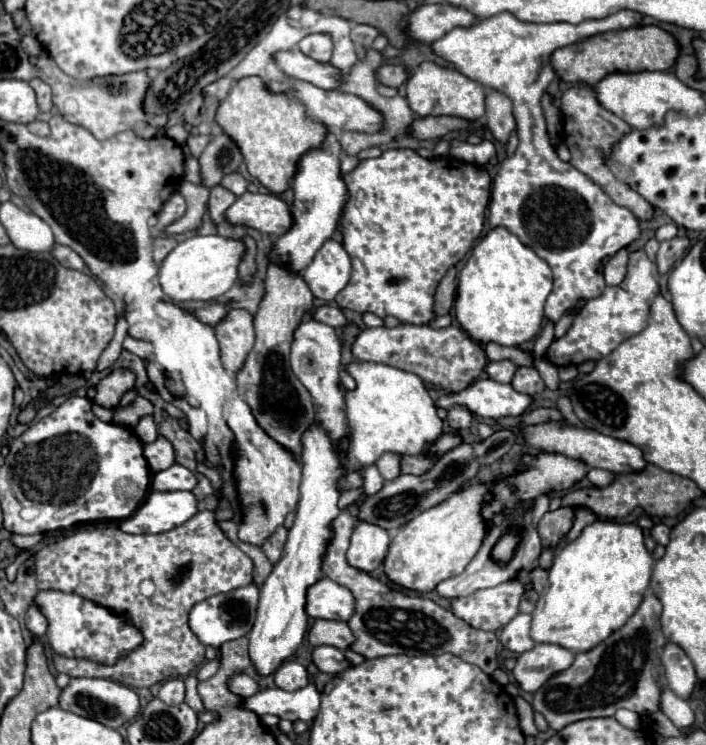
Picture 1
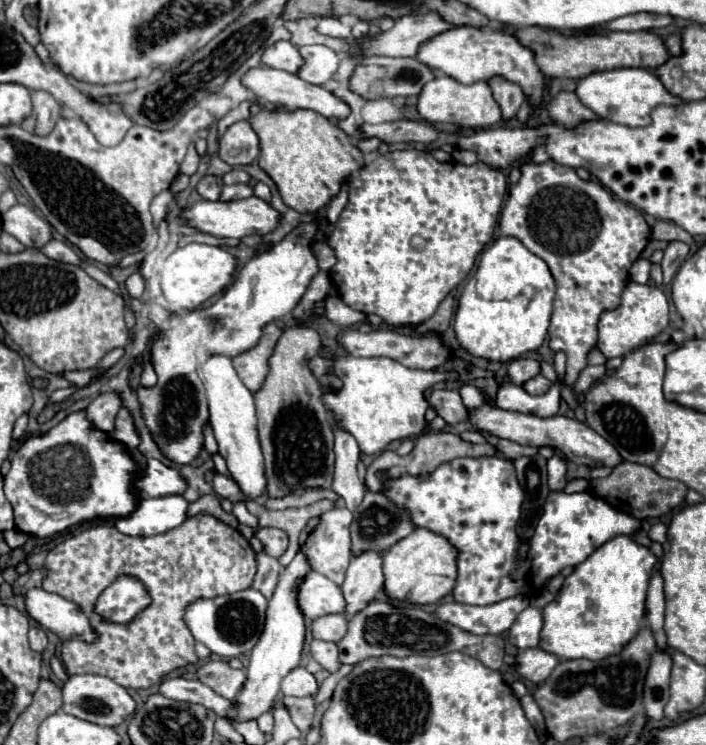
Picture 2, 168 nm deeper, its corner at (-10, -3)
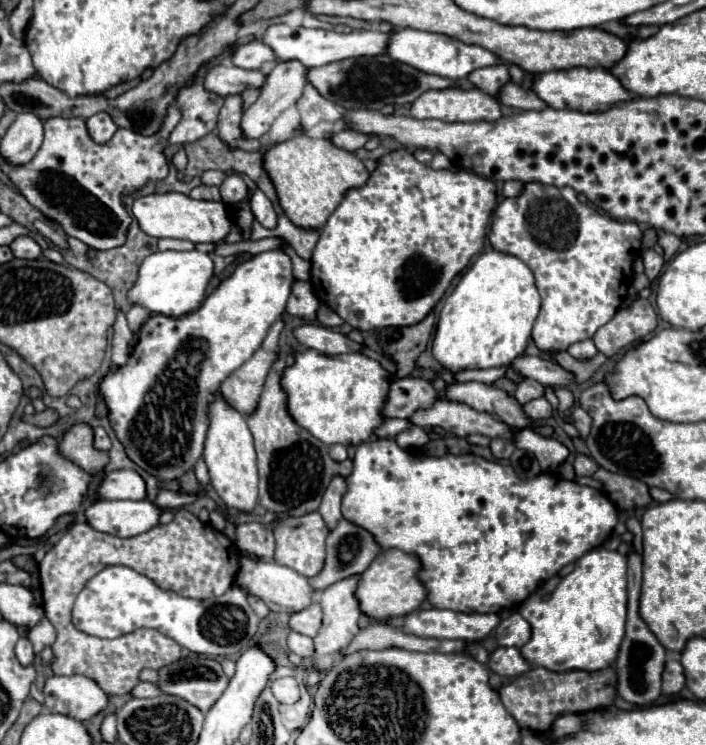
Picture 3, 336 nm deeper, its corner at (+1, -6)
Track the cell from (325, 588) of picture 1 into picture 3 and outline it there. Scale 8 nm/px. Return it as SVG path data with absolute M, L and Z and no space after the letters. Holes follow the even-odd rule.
M246 556L240 558L240 570L236 574L236 584L244 586L248 594L254 594L266 602L266 606L272 612L286 612L286 614L296 614L312 604L312 598L316 590L310 586L308 578L298 574L296 570L288 566L280 566L276 562L254 562Z

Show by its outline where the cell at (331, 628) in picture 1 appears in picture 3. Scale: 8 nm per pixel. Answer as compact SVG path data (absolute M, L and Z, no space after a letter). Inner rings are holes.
M312 602L312 606L308 606L302 612L296 612L290 616L290 628L294 628L294 632L306 634L310 638L314 638L318 634L322 626L322 610L318 602Z

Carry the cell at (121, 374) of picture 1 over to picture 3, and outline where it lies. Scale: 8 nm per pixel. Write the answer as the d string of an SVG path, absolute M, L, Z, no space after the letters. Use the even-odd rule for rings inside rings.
M86 422L74 424L62 438L60 450L66 458L76 462L80 468L88 470L90 474L98 474L110 462L106 450L94 448L94 430Z

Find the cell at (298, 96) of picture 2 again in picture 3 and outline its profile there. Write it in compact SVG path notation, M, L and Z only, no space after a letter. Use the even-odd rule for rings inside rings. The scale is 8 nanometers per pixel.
M218 64L208 70L206 90L220 96L232 96L242 94L248 88L262 88L264 82L266 74L260 70L244 70L232 64Z

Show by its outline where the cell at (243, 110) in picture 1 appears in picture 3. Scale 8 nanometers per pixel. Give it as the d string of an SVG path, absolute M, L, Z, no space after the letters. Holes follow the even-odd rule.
M298 128L290 140L278 142L266 150L262 154L262 164L276 188L282 210L300 228L320 230L342 202L344 192L368 180L368 170L356 154L336 148L330 138L310 138L302 128Z

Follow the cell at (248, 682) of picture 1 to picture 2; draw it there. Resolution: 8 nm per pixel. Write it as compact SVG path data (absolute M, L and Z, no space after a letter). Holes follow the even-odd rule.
M205 661L197 665L195 677L225 699L233 699L245 683L245 671L231 669L227 661Z

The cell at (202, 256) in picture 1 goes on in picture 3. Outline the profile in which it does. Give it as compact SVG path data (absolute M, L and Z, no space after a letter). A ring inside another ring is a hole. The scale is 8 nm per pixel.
M198 250L154 252L140 264L138 280L134 288L128 292L128 298L132 304L140 304L150 312L178 318L200 306L212 274L214 274L214 262L206 252Z

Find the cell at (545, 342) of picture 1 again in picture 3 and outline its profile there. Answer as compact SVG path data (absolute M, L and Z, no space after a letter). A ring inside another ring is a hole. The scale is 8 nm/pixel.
M536 398L536 400L532 400L532 402L526 402L526 404L522 404L522 408L524 408L526 416L550 418L550 414L552 414L552 408L550 408L550 404L548 404L546 398Z

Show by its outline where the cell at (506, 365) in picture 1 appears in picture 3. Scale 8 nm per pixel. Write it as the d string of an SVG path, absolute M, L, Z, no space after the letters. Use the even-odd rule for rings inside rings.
M520 356L510 364L510 368L522 378L532 378L548 386L568 386L572 382L572 376L566 370L542 356Z

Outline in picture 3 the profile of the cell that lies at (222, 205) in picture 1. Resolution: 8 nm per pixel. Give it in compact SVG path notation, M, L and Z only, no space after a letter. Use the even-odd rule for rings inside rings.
M230 174L222 184L220 184L220 194L222 194L222 202L232 206L232 204L240 204L246 200L248 196L248 188L244 184L244 180L238 174Z

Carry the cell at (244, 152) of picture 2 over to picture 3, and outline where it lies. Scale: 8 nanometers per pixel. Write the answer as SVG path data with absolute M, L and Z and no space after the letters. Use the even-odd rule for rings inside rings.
M228 96L224 102L224 108L220 110L218 116L218 136L228 148L238 148L238 150L260 150L260 140L246 138L242 128L242 98L240 96Z

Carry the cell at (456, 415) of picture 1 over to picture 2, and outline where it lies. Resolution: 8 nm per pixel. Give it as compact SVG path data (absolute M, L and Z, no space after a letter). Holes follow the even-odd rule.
M435 389L429 397L429 407L435 409L435 413L439 417L443 417L447 423L455 425L459 421L467 419L467 407L461 401L461 395L457 391L449 391L449 389Z

